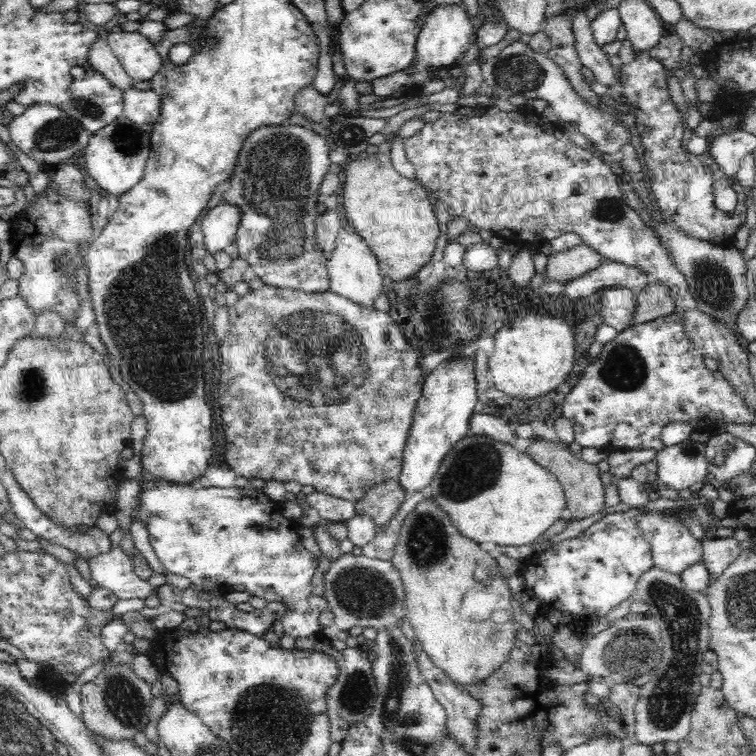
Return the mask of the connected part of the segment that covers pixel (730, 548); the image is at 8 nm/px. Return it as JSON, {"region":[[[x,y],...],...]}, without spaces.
{"region":[[[733,537],[702,540],[702,564],[711,575],[711,583],[716,582],[722,572],[740,556],[743,550],[738,548],[738,541]]]}

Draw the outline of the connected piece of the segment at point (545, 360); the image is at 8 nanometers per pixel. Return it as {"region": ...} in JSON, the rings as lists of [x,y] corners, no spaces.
{"region":[[[532,308],[514,316],[510,324],[497,330],[493,349],[492,358],[488,358],[488,376],[492,378],[496,389],[518,398],[534,398],[548,394],[566,380],[575,360],[576,338],[568,322],[550,314],[540,314],[538,309]]]}

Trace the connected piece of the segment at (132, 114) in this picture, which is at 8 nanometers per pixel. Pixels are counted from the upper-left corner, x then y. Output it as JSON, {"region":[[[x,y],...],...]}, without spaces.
{"region":[[[128,88],[123,92],[123,113],[132,122],[153,125],[161,113],[160,96],[151,89]]]}

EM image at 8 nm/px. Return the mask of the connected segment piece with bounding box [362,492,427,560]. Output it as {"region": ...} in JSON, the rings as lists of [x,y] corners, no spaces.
{"region":[[[425,492],[406,494],[405,500],[388,524],[376,531],[375,537],[362,547],[362,555],[368,558],[391,560],[393,557],[401,526],[408,514],[426,498]]]}

